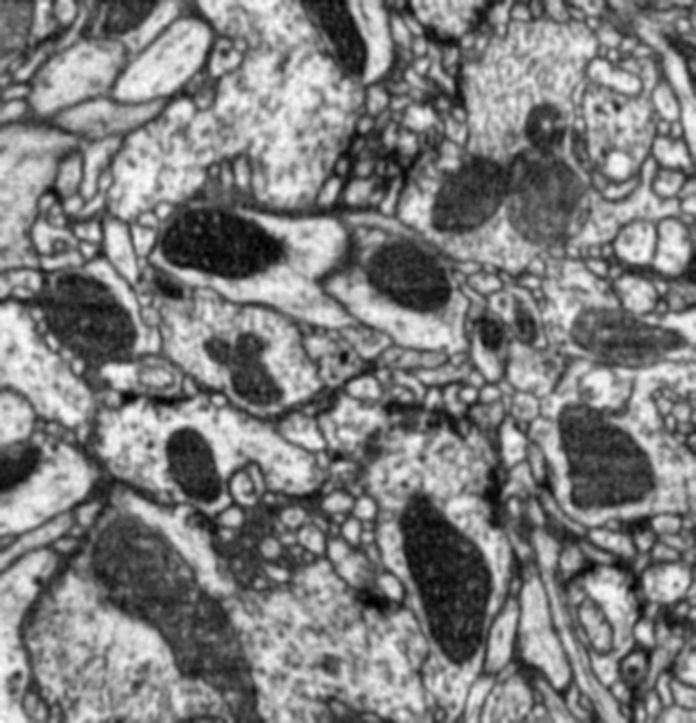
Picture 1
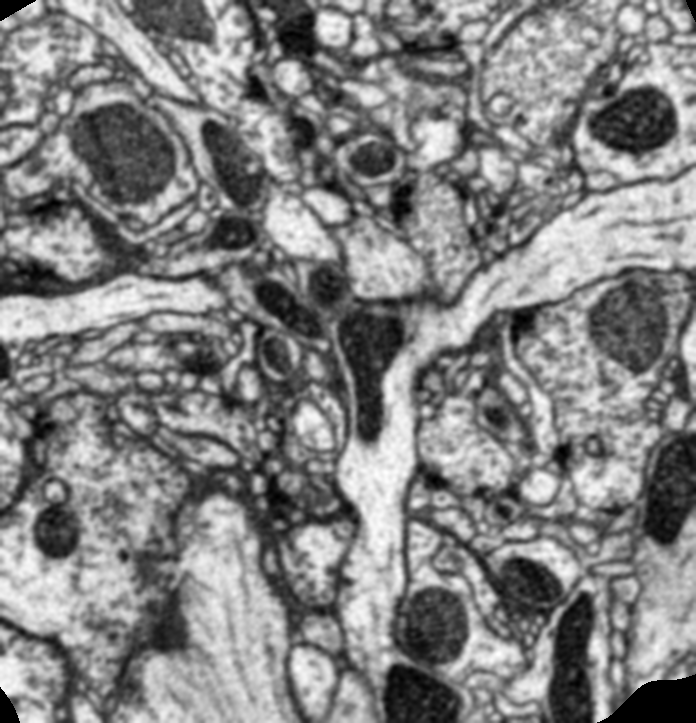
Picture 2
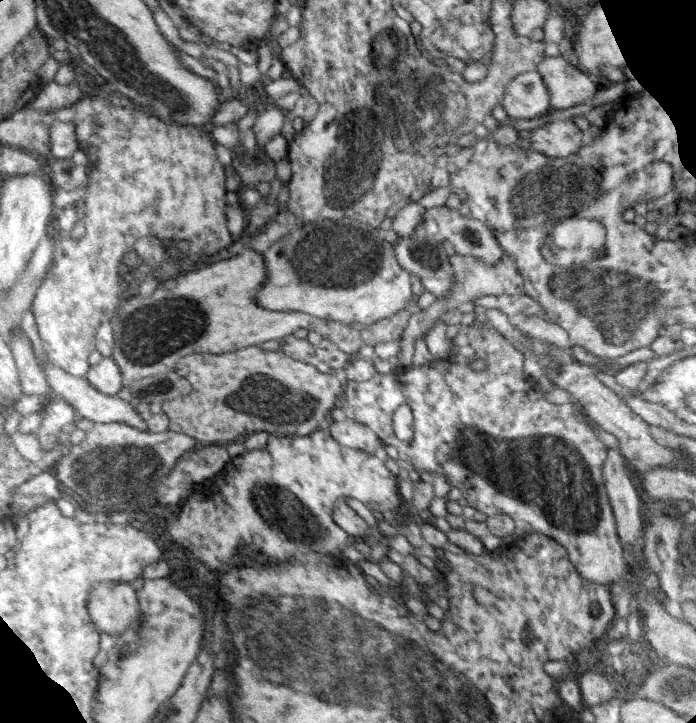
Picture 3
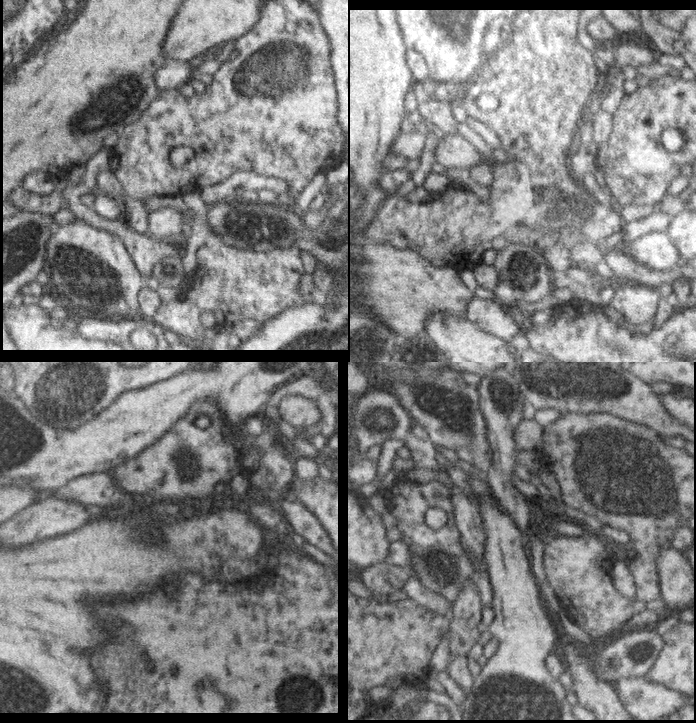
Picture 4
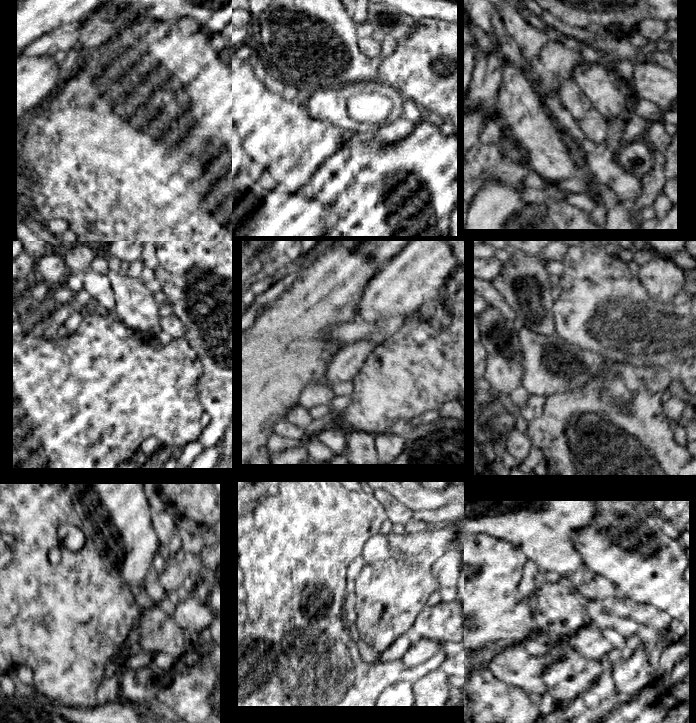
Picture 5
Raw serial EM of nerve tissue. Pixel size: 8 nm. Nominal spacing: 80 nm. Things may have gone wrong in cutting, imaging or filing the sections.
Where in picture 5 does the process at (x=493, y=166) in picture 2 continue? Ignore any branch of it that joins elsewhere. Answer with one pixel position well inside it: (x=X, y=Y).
(x=187, y=616)

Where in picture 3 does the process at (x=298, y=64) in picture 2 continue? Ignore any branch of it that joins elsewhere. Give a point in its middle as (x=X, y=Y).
(x=557, y=138)

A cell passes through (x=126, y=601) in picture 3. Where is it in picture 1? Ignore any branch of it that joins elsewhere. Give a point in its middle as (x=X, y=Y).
(x=10, y=420)

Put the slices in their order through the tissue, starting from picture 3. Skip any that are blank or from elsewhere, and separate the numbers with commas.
3, 1, 5, 4, 2

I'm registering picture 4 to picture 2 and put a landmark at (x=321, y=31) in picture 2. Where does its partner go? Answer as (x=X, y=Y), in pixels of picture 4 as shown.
(x=663, y=259)

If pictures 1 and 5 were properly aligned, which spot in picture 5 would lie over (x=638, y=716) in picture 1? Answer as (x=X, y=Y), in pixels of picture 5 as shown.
(x=650, y=207)

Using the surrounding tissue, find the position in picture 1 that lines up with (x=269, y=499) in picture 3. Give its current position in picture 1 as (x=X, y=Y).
(x=190, y=450)

